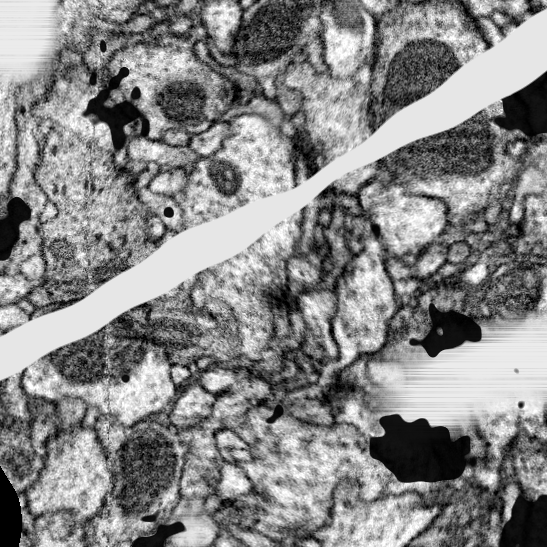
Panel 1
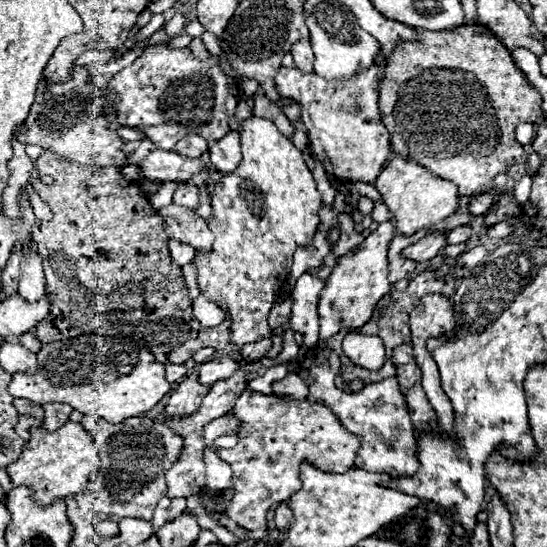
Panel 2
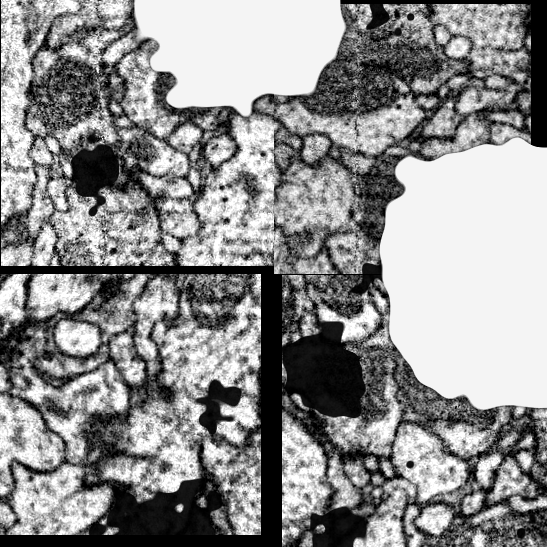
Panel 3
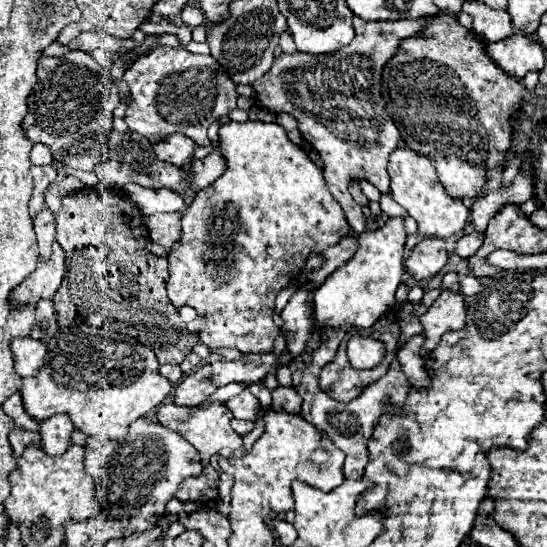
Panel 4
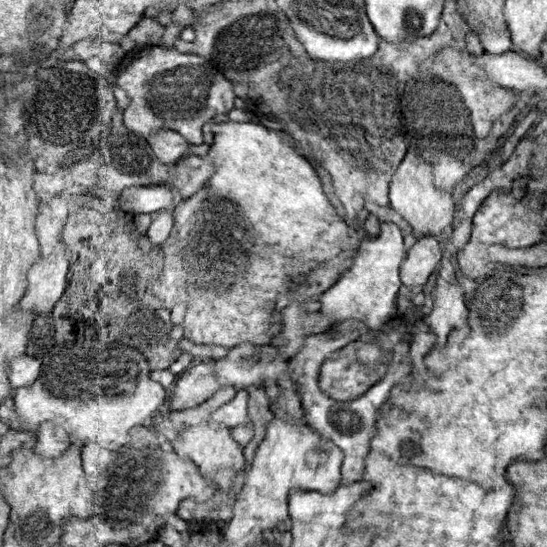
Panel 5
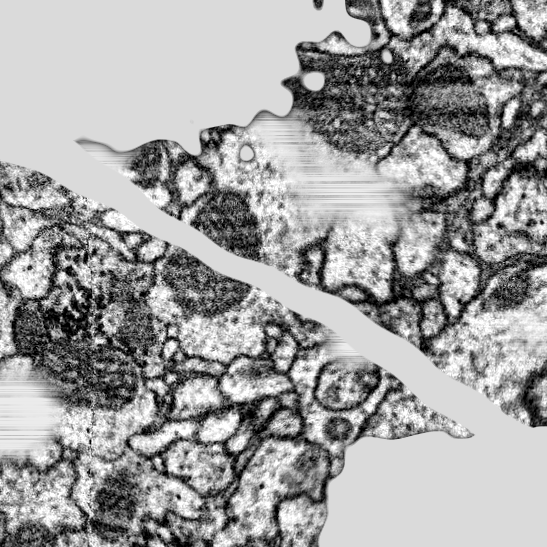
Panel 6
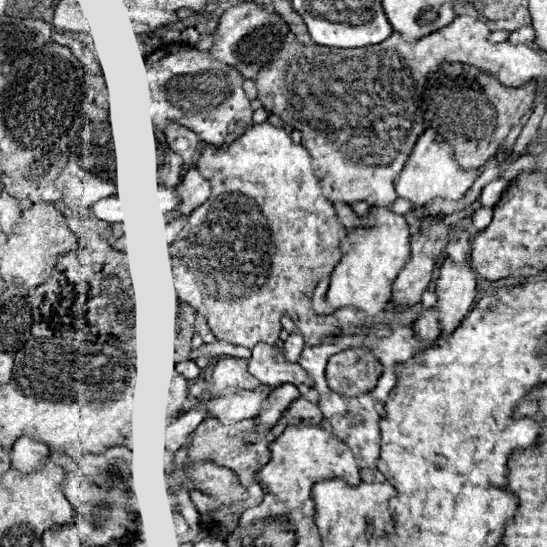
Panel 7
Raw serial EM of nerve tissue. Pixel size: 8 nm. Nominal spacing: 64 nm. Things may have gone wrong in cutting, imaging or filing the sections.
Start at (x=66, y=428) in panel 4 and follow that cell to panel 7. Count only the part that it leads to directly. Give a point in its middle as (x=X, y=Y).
(x=27, y=456)

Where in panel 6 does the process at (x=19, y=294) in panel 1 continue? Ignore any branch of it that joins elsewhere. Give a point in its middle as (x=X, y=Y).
(x=31, y=273)

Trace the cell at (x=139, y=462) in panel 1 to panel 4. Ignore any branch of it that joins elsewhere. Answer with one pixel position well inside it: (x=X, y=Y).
(x=138, y=475)

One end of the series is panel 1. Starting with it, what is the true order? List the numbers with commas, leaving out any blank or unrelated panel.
1, 2, 3, 4, 5, 6, 7

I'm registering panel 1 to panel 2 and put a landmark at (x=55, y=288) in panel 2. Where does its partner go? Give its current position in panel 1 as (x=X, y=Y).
(x=53, y=266)

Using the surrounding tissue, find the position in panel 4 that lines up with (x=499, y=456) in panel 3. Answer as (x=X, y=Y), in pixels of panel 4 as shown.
(x=494, y=206)

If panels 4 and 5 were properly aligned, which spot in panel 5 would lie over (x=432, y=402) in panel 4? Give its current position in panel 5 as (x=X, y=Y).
(x=444, y=406)

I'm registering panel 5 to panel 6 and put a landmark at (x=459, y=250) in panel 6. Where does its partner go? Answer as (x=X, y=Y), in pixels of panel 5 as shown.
(x=448, y=271)

